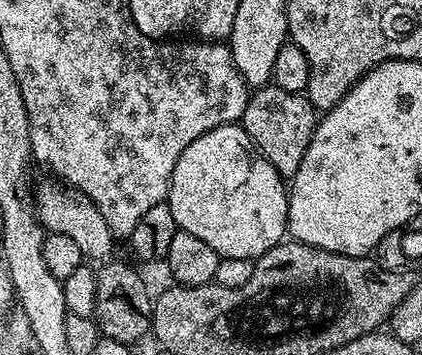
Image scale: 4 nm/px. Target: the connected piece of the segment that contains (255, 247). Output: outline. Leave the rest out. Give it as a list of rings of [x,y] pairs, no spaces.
[[[241,124],[212,128],[208,132],[204,132],[204,136],[192,140],[192,144],[188,144],[188,148],[184,148],[184,152],[180,152],[180,160],[176,160],[176,168],[170,177],[168,204],[172,208],[172,220],[176,220],[178,229],[198,237],[199,240],[204,240],[204,244],[208,244],[208,248],[216,251],[219,258],[240,256],[241,258],[252,258],[256,260],[264,252],[268,252],[271,248],[277,246],[288,234],[286,229],[286,213],[288,212],[287,183],[284,181],[282,175],[276,172],[276,168],[272,168],[272,164],[268,159],[254,146],[254,141],[250,139],[248,132]]]

